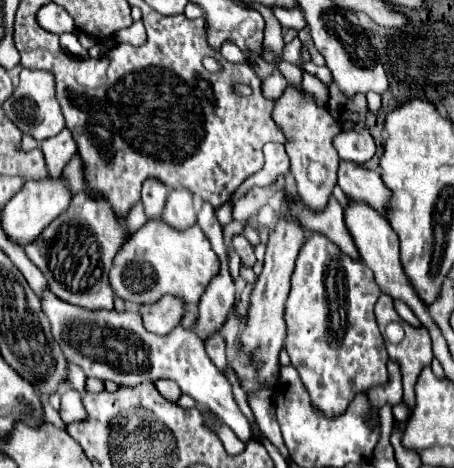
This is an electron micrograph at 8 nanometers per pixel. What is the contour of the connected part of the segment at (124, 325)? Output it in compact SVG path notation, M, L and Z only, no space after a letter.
M44 288L40 302L44 316L50 320L52 338L60 344L66 360L78 364L86 376L100 378L102 382L112 380L118 386L136 386L146 380L156 382L160 378L174 380L184 394L198 402L198 406L208 406L216 412L242 442L252 438L250 422L240 412L232 396L230 382L212 364L212 360L208 360L204 342L196 332L176 326L170 334L158 336L144 328L138 310L88 310L60 300L48 288Z

